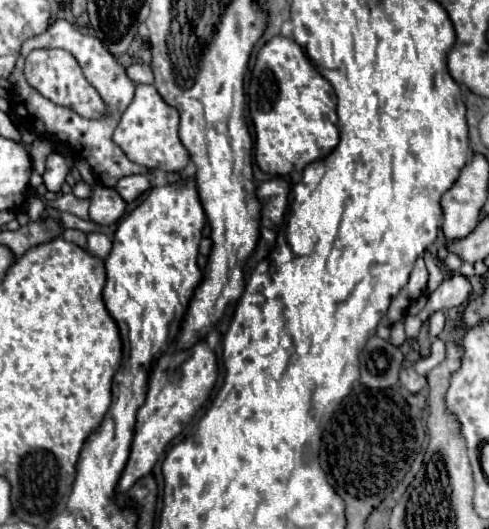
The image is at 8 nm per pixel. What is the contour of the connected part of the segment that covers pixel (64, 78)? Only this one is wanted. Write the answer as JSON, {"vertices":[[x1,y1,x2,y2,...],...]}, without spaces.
{"vertices":[[35,49,35,51,31,51,25,61,25,79,45,99,53,101,55,105,67,107,85,119,99,119,99,117,107,115,105,101,101,99,97,89,93,89,93,85,89,85,89,81,85,79,77,59,65,49]]}

